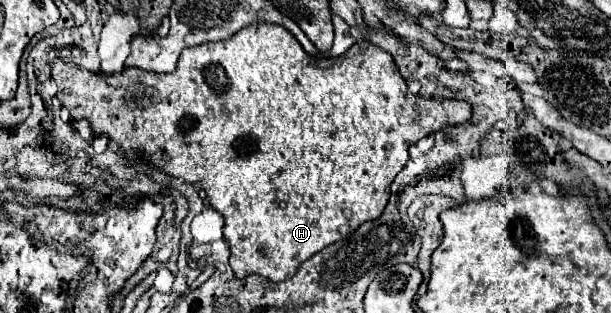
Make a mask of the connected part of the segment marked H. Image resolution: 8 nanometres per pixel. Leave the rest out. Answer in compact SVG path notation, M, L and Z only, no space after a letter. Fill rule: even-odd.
M250 24L230 40L218 40L218 42L200 44L194 48L184 48L182 56L178 58L176 70L170 74L154 74L140 68L126 68L122 72L106 76L100 72L94 74L76 64L64 62L62 58L56 58L52 62L52 78L58 84L56 96L60 98L62 106L70 110L70 116L74 120L86 118L92 124L94 136L108 134L112 142L116 142L124 152L128 152L130 162L138 158L138 150L140 150L152 164L162 168L166 174L174 178L182 178L190 184L200 180L210 206L214 206L224 216L224 238L232 250L230 268L234 270L236 278L244 278L248 274L260 274L272 282L282 282L292 278L298 266L304 260L308 260L312 254L320 252L332 242L342 240L344 236L350 236L363 223L379 218L390 198L392 180L408 162L408 146L416 144L420 138L434 134L450 124L466 122L472 114L470 112L472 106L464 100L422 98L420 94L410 94L404 78L400 76L392 60L392 54L378 46L372 46L372 42L368 40L362 40L350 46L338 58L314 58L300 46L300 42L290 32L286 32L286 28L276 24Z

